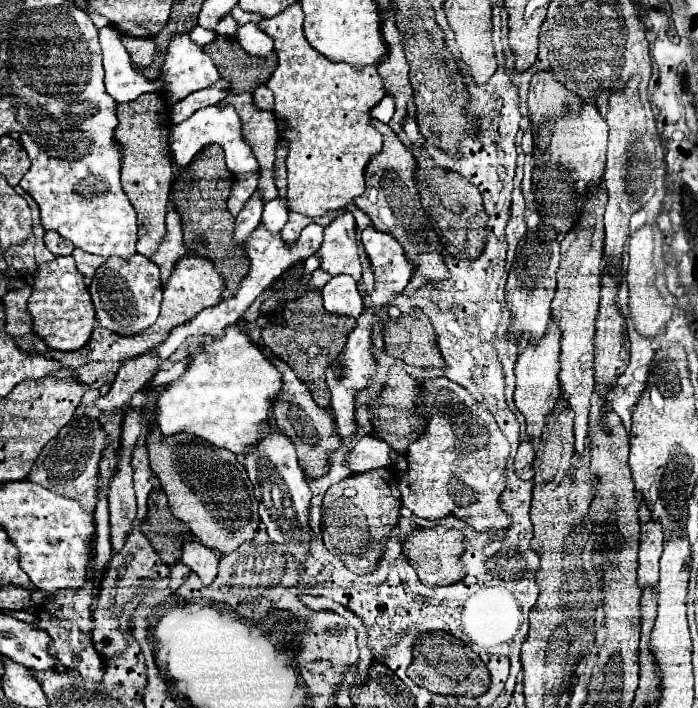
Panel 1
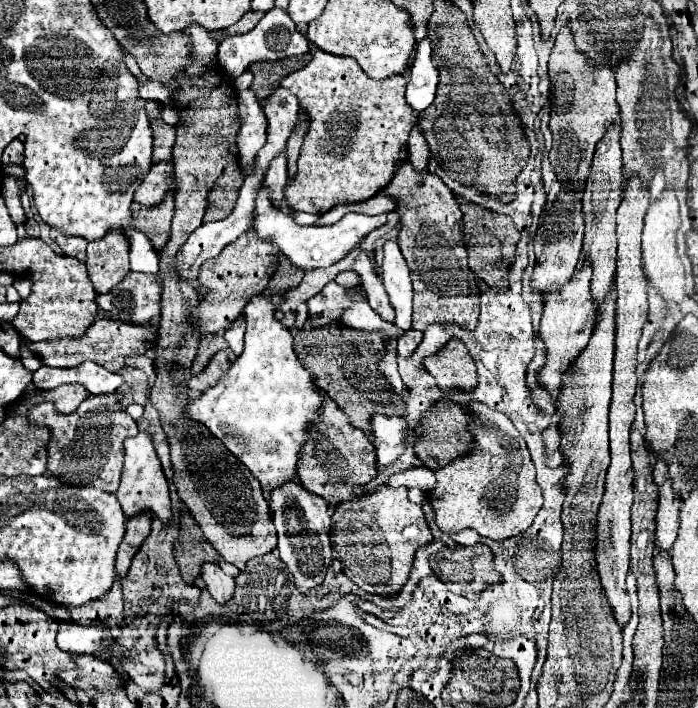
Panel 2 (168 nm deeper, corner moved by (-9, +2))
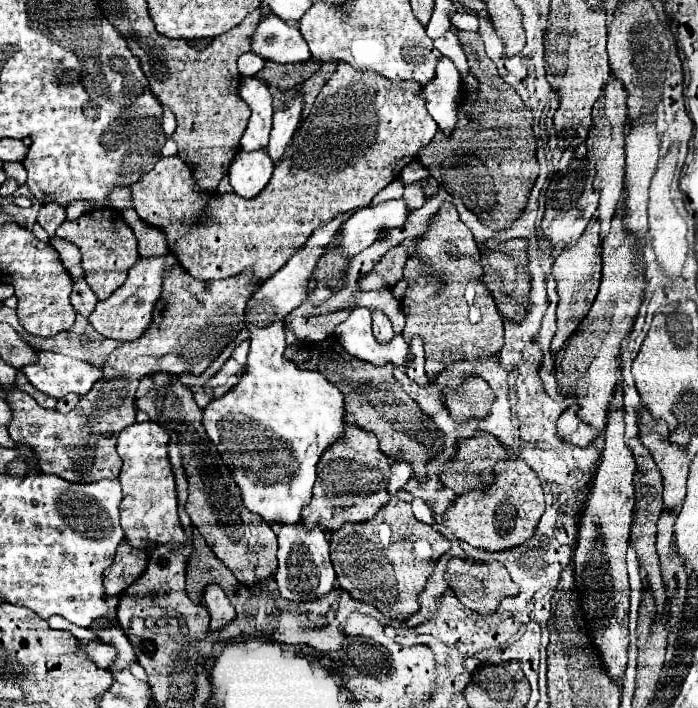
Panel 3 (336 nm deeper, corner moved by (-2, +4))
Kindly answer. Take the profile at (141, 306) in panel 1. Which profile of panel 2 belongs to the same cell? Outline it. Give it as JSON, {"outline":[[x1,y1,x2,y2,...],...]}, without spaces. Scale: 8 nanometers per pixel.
{"outline":[[129,272,121,284,109,294,97,296,99,310,109,312,115,320,131,324,147,324,155,320,159,324,161,314,161,282,157,274]]}

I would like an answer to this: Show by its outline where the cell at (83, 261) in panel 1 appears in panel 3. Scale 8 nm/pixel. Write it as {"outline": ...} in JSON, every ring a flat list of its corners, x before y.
{"outline":[[104,208,104,210,90,210,82,214,78,220,64,222,56,234,60,238,66,238,74,242,80,252,82,252,82,268,84,268,84,278,88,286,94,290,98,300,106,300,116,288,120,288,126,280,126,274,130,266,138,260,138,248,136,248,136,238,122,220,120,210]]}

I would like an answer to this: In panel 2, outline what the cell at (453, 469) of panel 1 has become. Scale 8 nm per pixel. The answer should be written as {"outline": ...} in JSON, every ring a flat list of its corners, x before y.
{"outline":[[471,402,465,406,465,412,469,414,469,432,475,438,475,450,437,470,437,488,425,496,435,510,435,524,445,534,471,528,481,536,501,542,525,532,533,524,543,506,543,492,535,480,535,466,525,440,513,422,481,402]]}

